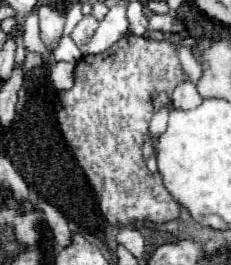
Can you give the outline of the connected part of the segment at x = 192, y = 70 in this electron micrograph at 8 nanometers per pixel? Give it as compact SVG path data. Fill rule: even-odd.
M178 44L178 56L180 56L180 62L182 62L184 72L196 84L196 80L200 80L200 64L196 64L196 58L192 56L192 52L188 48L180 46L180 44Z

